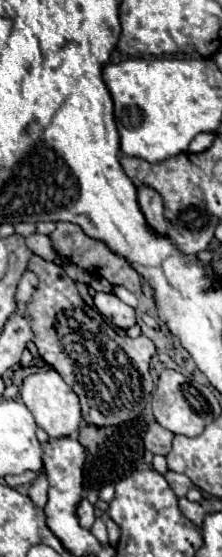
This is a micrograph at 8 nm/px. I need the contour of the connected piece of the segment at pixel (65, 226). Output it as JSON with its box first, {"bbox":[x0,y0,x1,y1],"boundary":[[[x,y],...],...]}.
{"bbox":[49,221,141,293],"boundary":[[[61,221],[61,223],[57,223],[57,227],[55,227],[55,231],[49,235],[49,239],[51,239],[51,243],[53,243],[53,249],[55,249],[59,255],[67,257],[69,261],[73,261],[75,265],[87,269],[87,271],[93,273],[93,275],[105,277],[111,285],[123,285],[123,287],[127,287],[127,289],[133,291],[133,293],[137,293],[137,291],[141,289],[141,277],[139,277],[139,273],[127,263],[127,259],[125,259],[125,257],[119,257],[117,253],[113,253],[111,249],[107,249],[107,245],[103,245],[103,241],[95,241],[93,237],[87,237],[87,235],[83,233],[83,229],[79,229],[79,225]]]}

